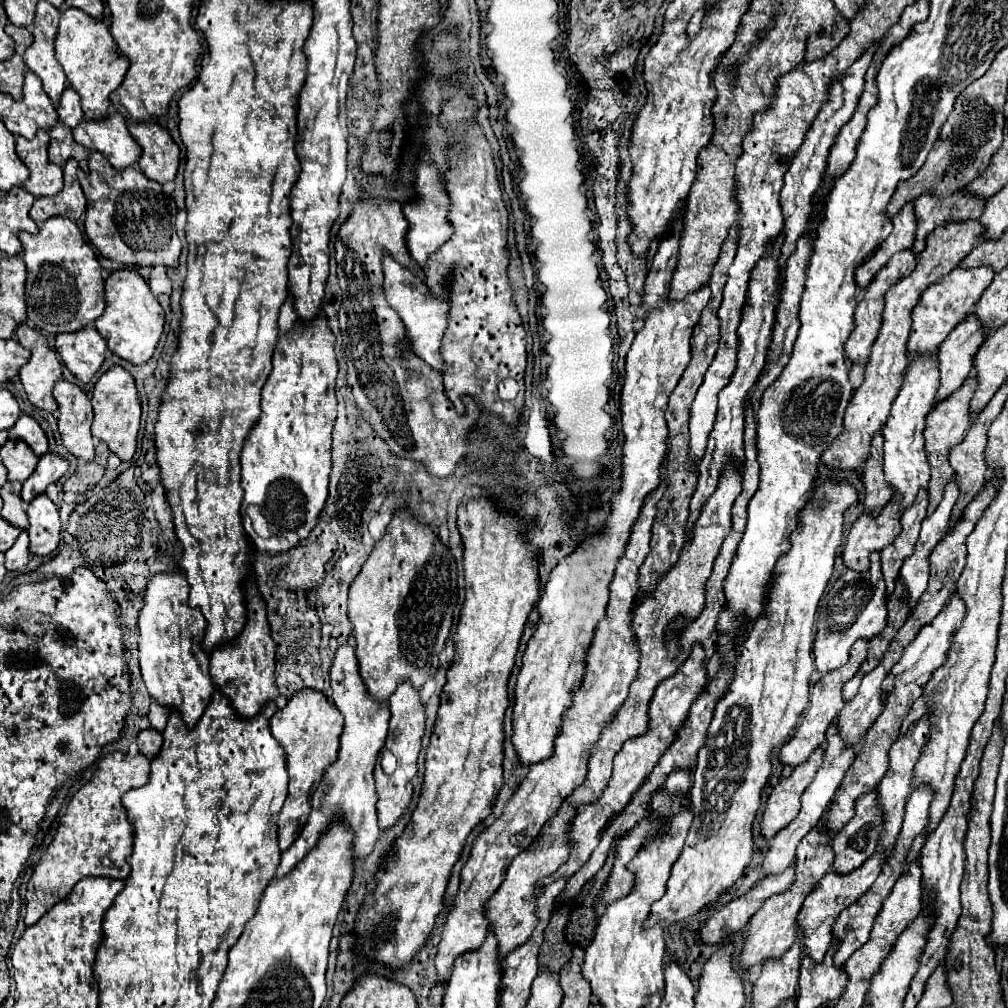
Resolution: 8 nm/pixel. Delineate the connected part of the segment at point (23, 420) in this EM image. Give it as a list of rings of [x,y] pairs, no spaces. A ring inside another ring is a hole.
[[[20,416],[18,422],[8,430],[10,432],[10,438],[20,438],[24,440],[32,452],[36,456],[44,456],[48,452],[48,440],[46,440],[46,434],[42,432],[42,428],[36,424],[34,418],[30,416]]]

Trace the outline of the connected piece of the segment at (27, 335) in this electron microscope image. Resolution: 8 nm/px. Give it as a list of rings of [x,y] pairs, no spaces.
[[[28,324],[18,326],[16,340],[32,354],[28,364],[20,368],[20,380],[30,404],[50,414],[56,412],[58,404],[52,396],[52,388],[62,378],[62,364],[56,352],[52,352],[52,348],[48,346],[46,336],[40,330],[30,328]]]

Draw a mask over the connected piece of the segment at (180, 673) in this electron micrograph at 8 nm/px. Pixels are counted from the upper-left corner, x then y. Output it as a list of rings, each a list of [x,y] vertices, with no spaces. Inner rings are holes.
[[[162,572],[152,576],[144,594],[144,608],[140,610],[140,672],[142,680],[160,706],[182,716],[188,728],[194,728],[204,714],[214,694],[214,684],[208,672],[208,654],[202,650],[206,620],[200,610],[188,606],[188,582],[184,572]]]

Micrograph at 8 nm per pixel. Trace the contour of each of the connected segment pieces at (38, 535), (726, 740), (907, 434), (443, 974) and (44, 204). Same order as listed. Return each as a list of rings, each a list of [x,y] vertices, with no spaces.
[[[40,494],[28,504],[28,520],[30,520],[30,554],[48,556],[58,546],[60,536],[60,516],[54,502]]]
[[[820,482],[814,500],[800,512],[800,524],[796,532],[792,532],[790,542],[792,548],[786,556],[782,556],[776,564],[776,576],[772,580],[772,588],[768,592],[766,614],[752,624],[746,640],[740,648],[740,658],[736,660],[734,678],[726,696],[716,704],[714,718],[708,728],[706,744],[698,752],[698,764],[694,770],[694,786],[690,790],[692,800],[692,826],[688,830],[688,838],[682,854],[672,866],[672,874],[668,878],[668,888],[664,898],[652,904],[652,912],[644,924],[650,928],[658,922],[684,922],[688,916],[698,914],[706,904],[714,902],[722,892],[726,892],[748,866],[754,846],[752,846],[752,820],[762,802],[762,788],[768,782],[772,764],[770,754],[776,746],[782,746],[790,740],[798,718],[804,708],[808,708],[808,684],[814,672],[812,660],[812,628],[816,620],[818,602],[824,594],[824,588],[832,576],[834,556],[842,542],[842,514],[844,510],[856,502],[856,490],[850,484],[832,484]]]
[[[914,358],[904,374],[902,388],[892,404],[892,412],[882,430],[884,434],[884,474],[892,488],[892,494],[900,494],[900,512],[904,512],[922,490],[928,490],[930,466],[924,454],[924,426],[926,416],[932,410],[932,402],[938,388],[938,360]]]
[[[666,478],[662,480],[660,488],[656,488],[644,502],[640,516],[636,524],[632,526],[630,540],[626,546],[626,554],[620,558],[614,580],[610,584],[610,602],[606,608],[606,616],[598,622],[596,634],[592,638],[592,644],[586,654],[586,670],[582,688],[574,694],[574,702],[562,716],[562,728],[560,734],[554,740],[554,754],[542,762],[530,764],[528,776],[522,780],[516,794],[506,804],[502,816],[490,824],[474,842],[468,862],[462,868],[460,874],[460,888],[454,900],[454,906],[446,914],[446,924],[442,930],[442,940],[438,944],[438,952],[434,958],[436,970],[440,974],[440,982],[446,984],[448,976],[452,972],[452,964],[458,956],[472,952],[480,948],[484,938],[488,936],[488,920],[484,916],[484,902],[500,888],[504,882],[508,864],[514,860],[516,854],[520,854],[524,848],[528,848],[536,836],[540,834],[542,826],[558,812],[564,798],[584,782],[586,776],[586,764],[592,746],[600,738],[602,728],[616,716],[620,710],[620,704],[628,696],[628,688],[638,672],[638,648],[634,642],[632,632],[632,614],[630,608],[636,598],[636,572],[640,564],[644,562],[644,556],[648,556],[650,548],[650,536],[652,536],[652,522],[656,518],[656,504],[660,496],[664,494]]]
[[[68,160],[64,166],[64,190],[58,196],[50,198],[36,198],[30,216],[34,222],[42,224],[52,216],[64,216],[70,220],[78,220],[86,212],[86,198],[76,178],[78,162]]]

